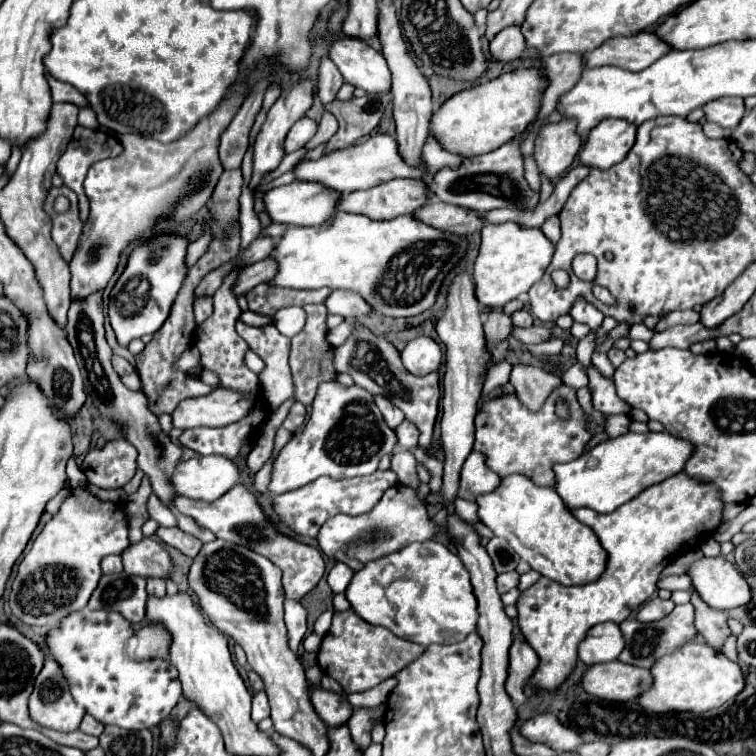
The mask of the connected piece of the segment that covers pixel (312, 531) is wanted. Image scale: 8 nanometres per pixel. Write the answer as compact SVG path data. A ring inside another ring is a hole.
M376 471L368 477L352 477L352 479L328 479L328 477L320 477L296 491L288 491L282 493L278 497L274 497L272 501L272 509L276 511L276 515L280 517L280 523L284 523L290 531L294 531L296 535L302 537L312 537L316 539L318 529L322 527L322 523L338 513L348 513L348 515L362 515L368 513L376 501L382 497L382 493L396 485L396 473L394 471Z

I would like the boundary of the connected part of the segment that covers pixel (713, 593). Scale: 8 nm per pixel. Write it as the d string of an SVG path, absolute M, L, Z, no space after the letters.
M704 557L690 567L688 575L700 597L714 609L728 611L752 601L744 575L724 557Z

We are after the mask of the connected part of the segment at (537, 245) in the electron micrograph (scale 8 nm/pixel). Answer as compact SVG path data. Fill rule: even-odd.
M486 223L482 229L482 245L474 263L476 297L484 307L502 307L504 303L524 295L546 271L556 247L536 227L520 227L520 223Z

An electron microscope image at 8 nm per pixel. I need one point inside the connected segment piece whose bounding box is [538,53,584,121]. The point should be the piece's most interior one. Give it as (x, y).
(564, 69)

